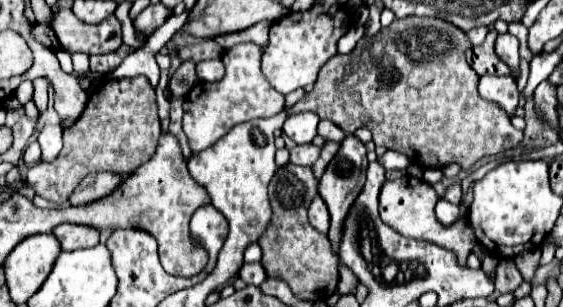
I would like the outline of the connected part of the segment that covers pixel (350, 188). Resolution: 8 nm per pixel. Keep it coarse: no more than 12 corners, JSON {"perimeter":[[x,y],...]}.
{"perimeter":[[348,134],[320,178],[338,254],[350,206],[366,180],[366,148]]}

